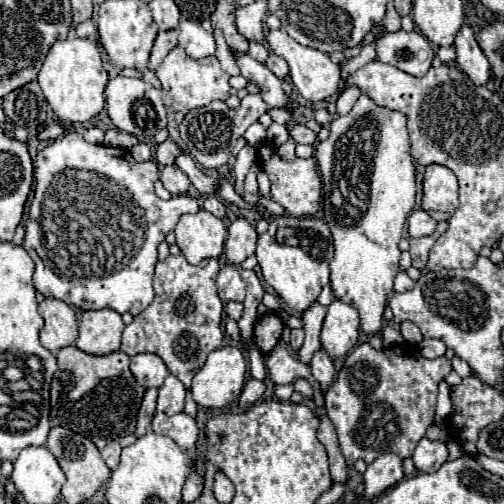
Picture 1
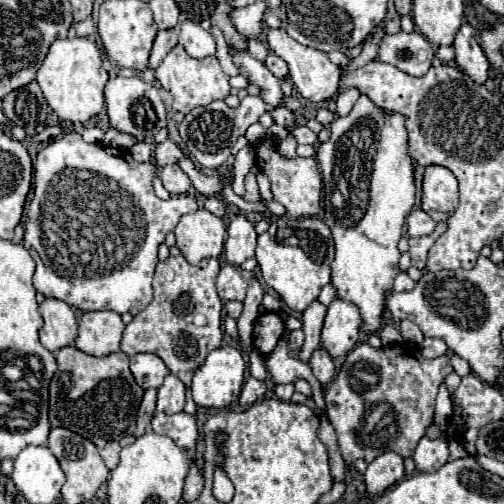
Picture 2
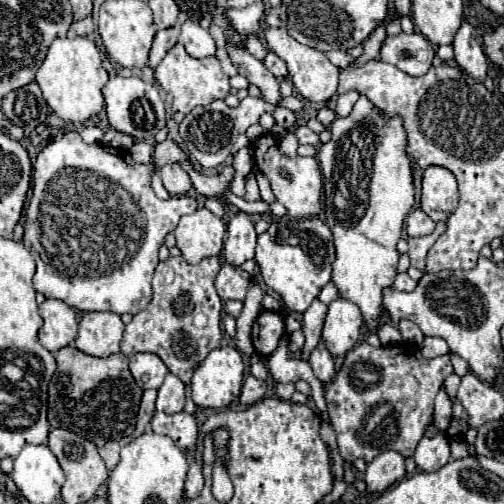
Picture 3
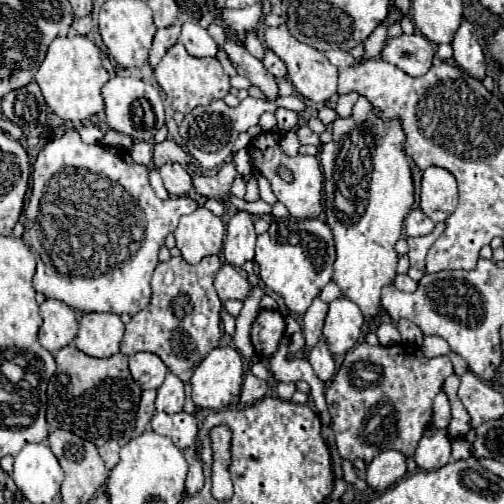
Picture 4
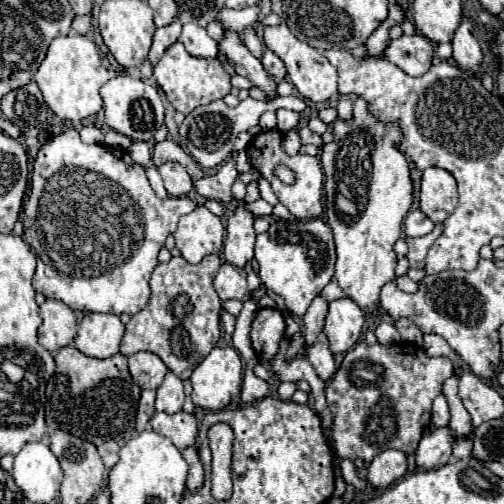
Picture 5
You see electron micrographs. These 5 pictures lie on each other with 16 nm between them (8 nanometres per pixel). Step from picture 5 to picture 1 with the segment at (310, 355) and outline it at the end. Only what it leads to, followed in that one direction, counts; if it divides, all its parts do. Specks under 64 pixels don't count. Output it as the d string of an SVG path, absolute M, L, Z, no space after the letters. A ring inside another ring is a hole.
M318 350L318 352L314 354L312 362L310 362L310 370L312 370L312 376L314 376L314 380L318 382L322 394L324 394L324 392L328 390L328 386L332 384L334 374L336 374L334 362L328 358L328 354L326 354L324 350Z

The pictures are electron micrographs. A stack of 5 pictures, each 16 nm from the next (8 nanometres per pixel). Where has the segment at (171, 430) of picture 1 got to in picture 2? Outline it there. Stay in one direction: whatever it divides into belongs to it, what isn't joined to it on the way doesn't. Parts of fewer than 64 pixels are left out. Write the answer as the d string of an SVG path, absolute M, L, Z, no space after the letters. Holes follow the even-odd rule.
M178 412L178 414L154 414L152 418L152 430L156 434L164 434L170 436L182 450L192 452L196 446L196 438L198 438L198 428L196 428L196 418L188 416L186 412Z

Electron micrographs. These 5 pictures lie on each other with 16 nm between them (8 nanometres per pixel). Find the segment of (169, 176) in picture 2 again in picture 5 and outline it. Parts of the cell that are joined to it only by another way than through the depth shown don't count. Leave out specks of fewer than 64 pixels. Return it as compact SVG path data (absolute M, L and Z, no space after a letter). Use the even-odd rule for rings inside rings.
M166 162L158 168L158 172L160 172L160 176L164 180L164 188L168 190L170 196L186 196L192 190L192 180L180 164Z

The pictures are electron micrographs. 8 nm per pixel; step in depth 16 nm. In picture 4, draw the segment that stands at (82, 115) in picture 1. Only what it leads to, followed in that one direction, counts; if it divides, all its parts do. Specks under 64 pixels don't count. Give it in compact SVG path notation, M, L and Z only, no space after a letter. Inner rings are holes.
M70 34L66 38L56 38L48 48L42 66L36 72L36 82L44 94L46 104L62 120L82 122L104 108L100 90L108 82L108 72L102 68L98 46L86 36Z

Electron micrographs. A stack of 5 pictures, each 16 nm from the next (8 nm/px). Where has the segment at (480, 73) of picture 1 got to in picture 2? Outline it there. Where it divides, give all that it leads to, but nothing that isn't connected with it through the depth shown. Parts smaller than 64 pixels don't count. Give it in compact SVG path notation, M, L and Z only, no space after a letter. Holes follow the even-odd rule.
M462 24L454 40L456 64L464 74L468 74L476 84L484 84L488 80L488 60L474 36L474 28L470 24Z

